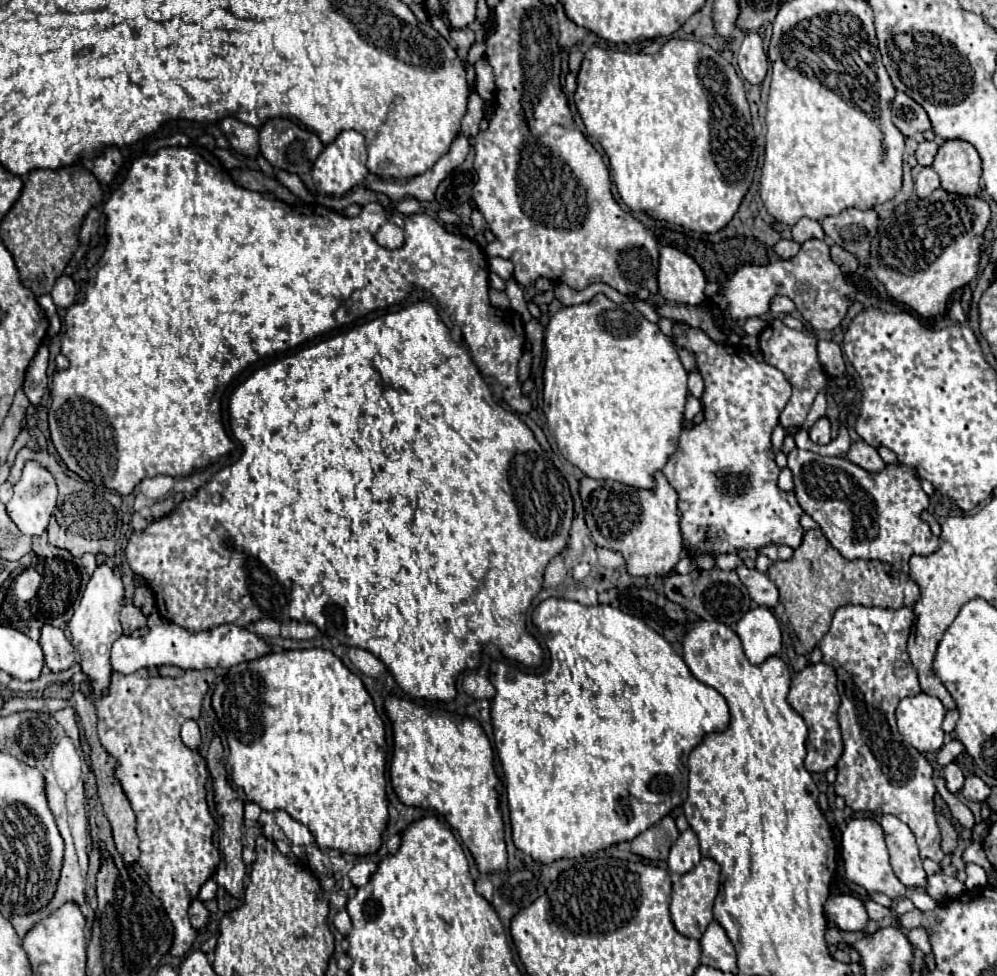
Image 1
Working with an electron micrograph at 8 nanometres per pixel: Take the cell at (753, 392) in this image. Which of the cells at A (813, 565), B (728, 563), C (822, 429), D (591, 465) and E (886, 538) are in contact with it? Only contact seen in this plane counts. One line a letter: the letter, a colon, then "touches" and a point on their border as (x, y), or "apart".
A: touches (801, 541)
B: touches (725, 552)
C: apart
D: touches (674, 451)
E: touches (797, 501)

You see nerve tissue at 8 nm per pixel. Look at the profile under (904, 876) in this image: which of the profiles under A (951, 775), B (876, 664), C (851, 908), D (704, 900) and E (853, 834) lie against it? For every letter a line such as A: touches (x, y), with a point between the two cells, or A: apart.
A: apart
B: touches (909, 829)
C: apart
D: apart
E: touches (888, 857)

